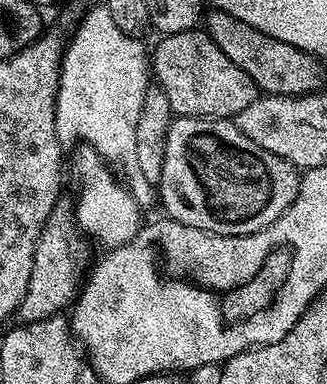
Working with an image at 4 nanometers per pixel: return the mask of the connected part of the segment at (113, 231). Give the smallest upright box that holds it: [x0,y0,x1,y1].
[73,145,141,249]

